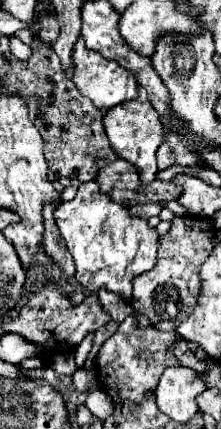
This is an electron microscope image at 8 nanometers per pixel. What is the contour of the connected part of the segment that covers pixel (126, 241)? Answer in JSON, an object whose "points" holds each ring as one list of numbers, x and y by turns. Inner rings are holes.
{"points":[[94,181,82,183,72,201,56,207,54,217,68,251,74,257,76,281,86,291,98,291,102,287,116,291,130,305,132,279,156,265,158,233,146,223,146,219,130,217,128,209,120,203,114,203,110,195,100,193]]}

